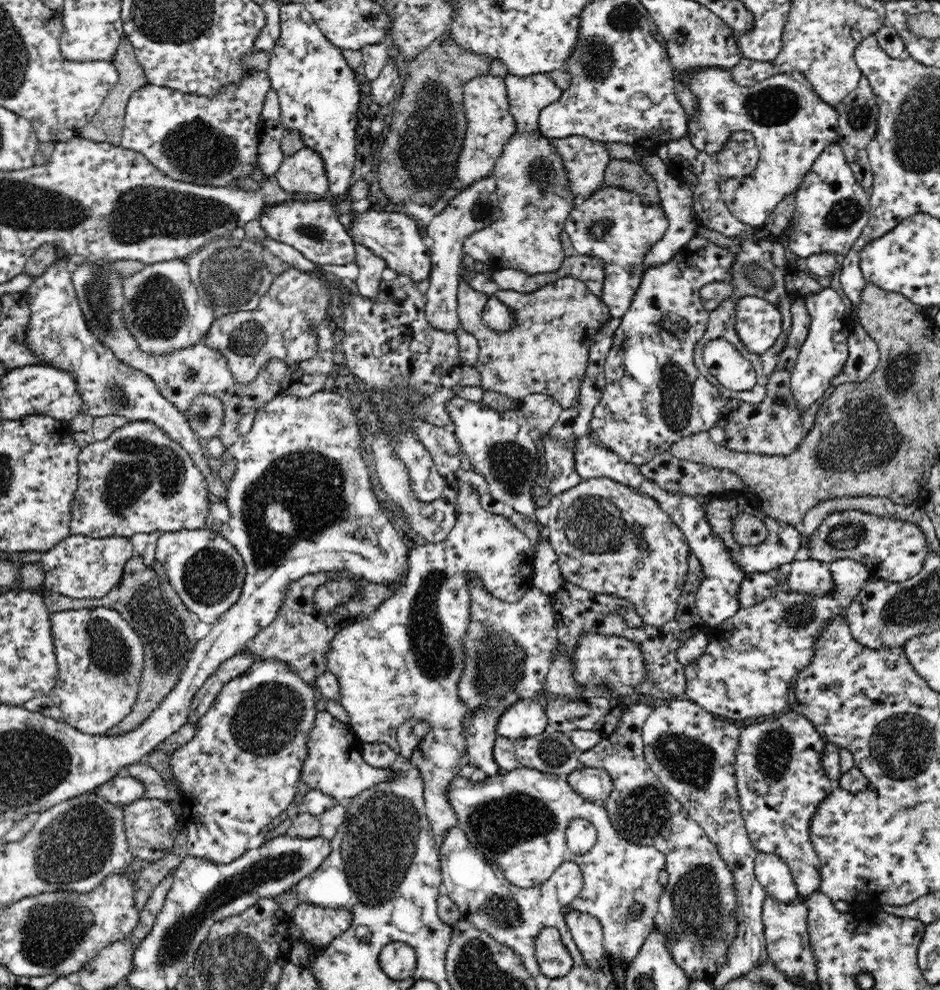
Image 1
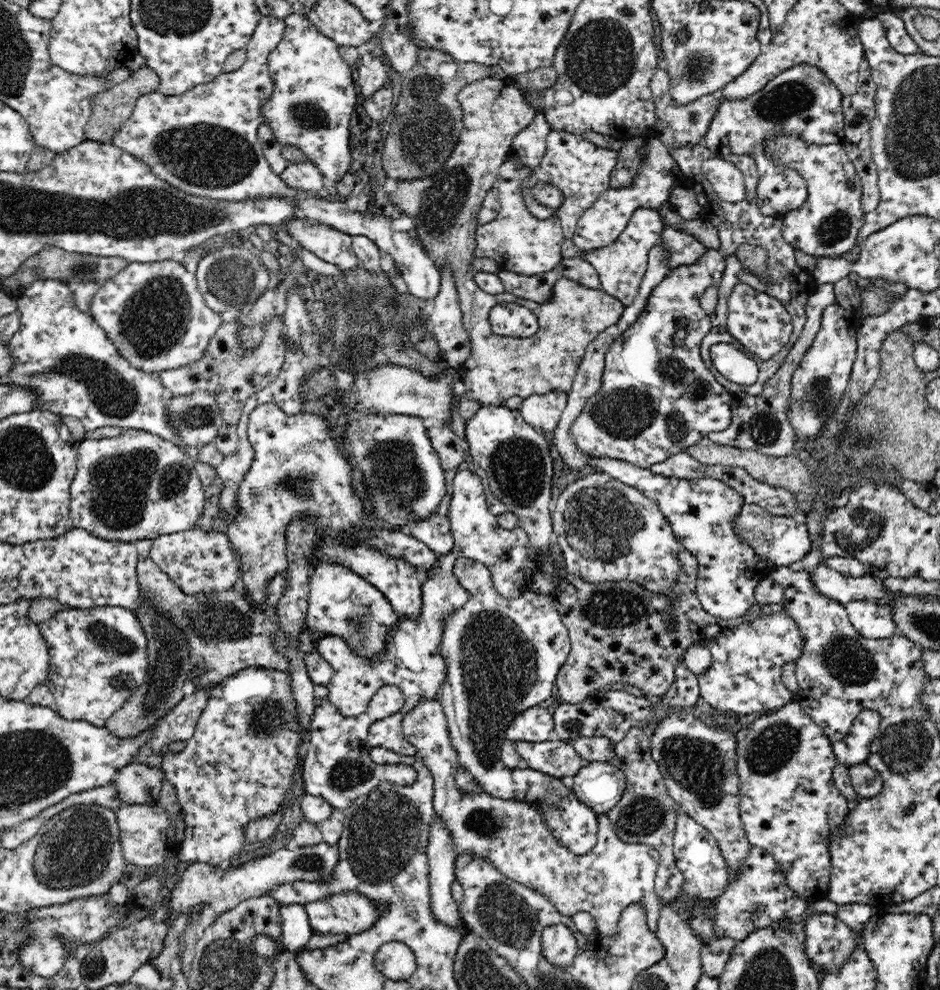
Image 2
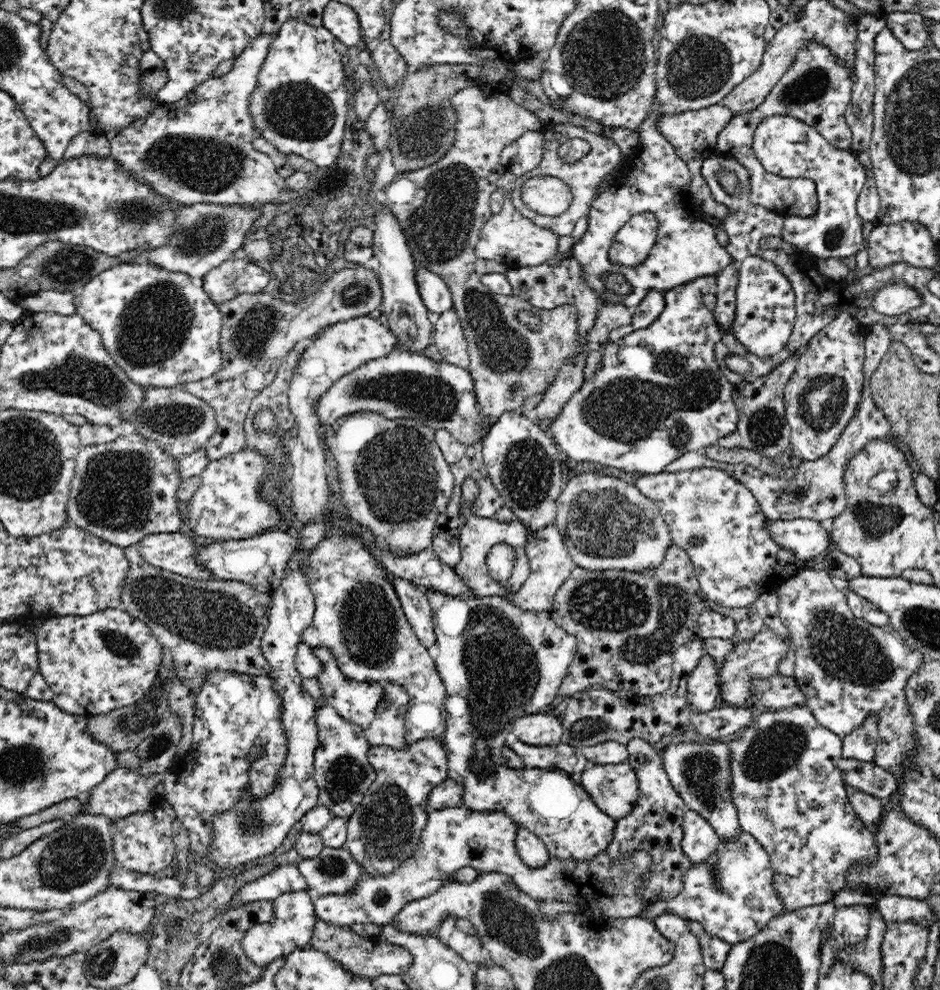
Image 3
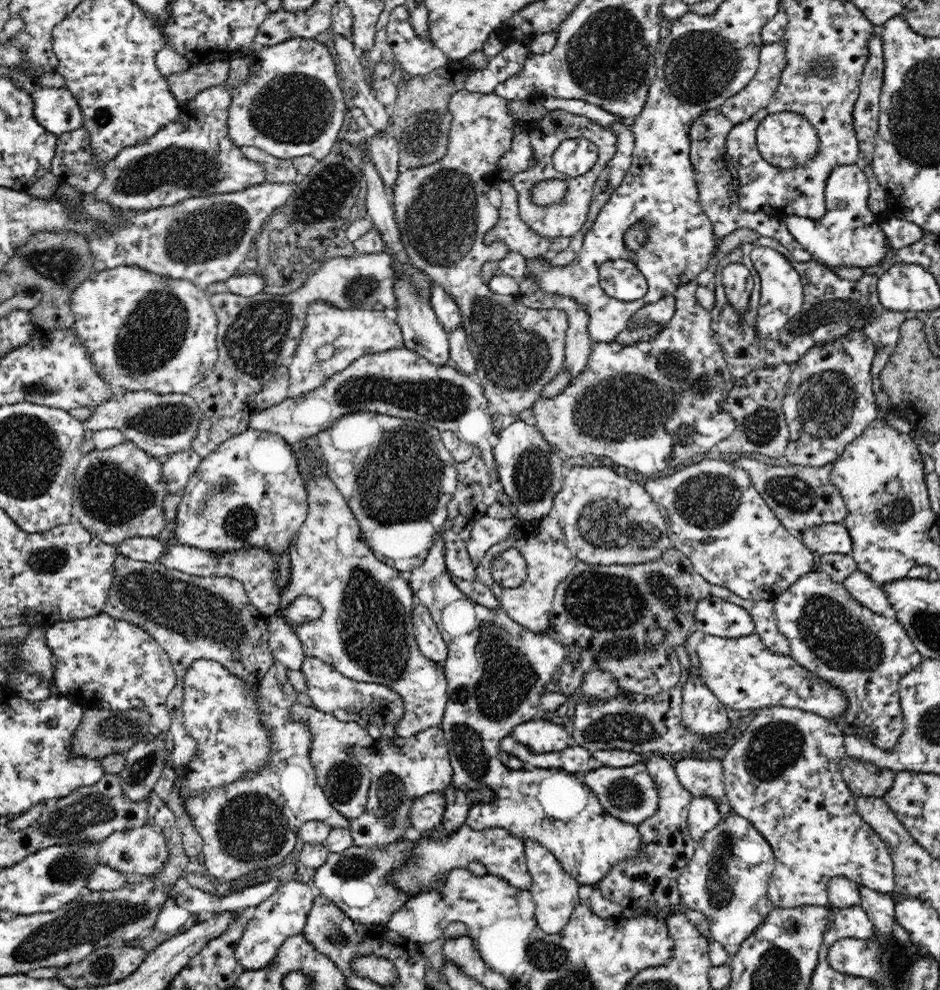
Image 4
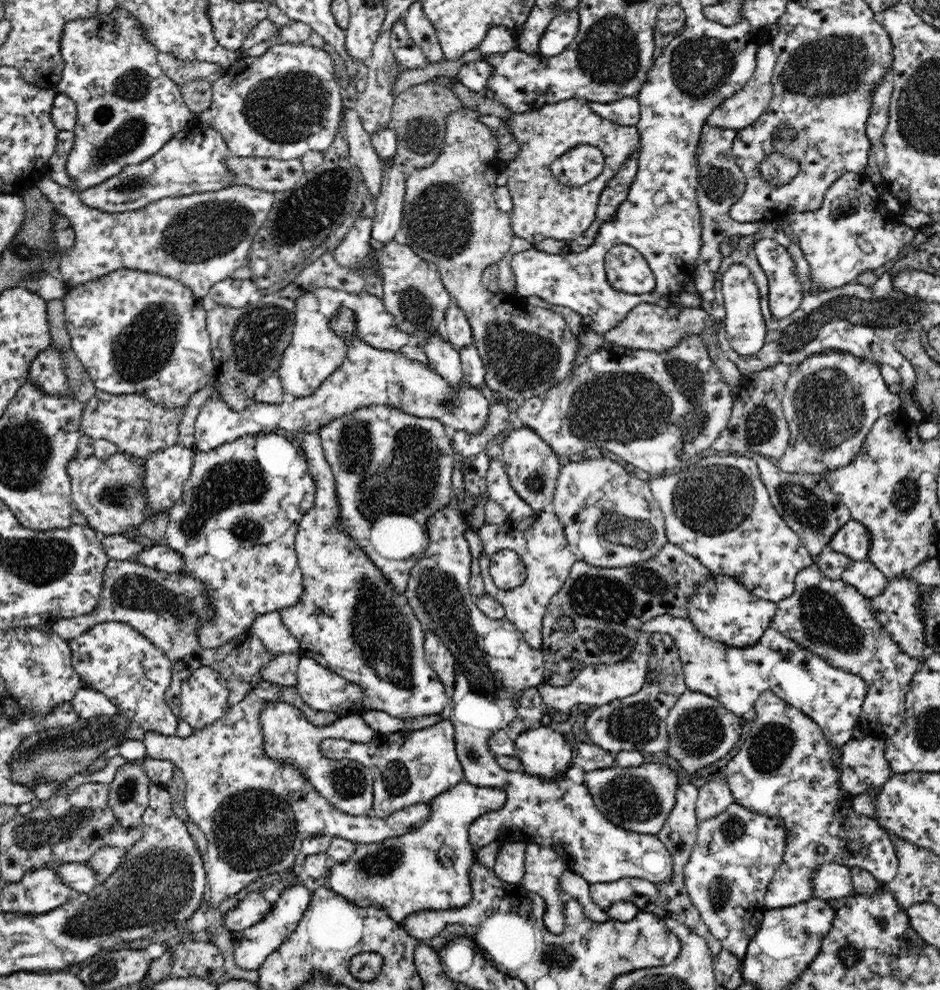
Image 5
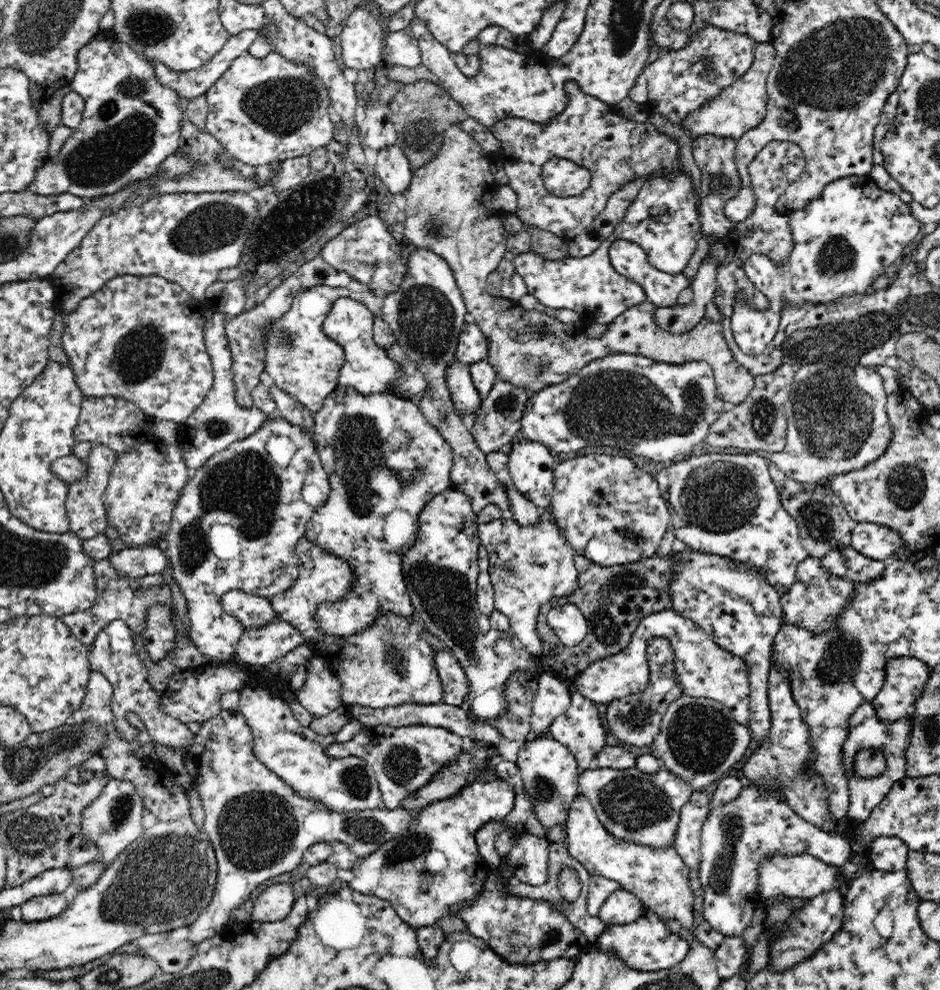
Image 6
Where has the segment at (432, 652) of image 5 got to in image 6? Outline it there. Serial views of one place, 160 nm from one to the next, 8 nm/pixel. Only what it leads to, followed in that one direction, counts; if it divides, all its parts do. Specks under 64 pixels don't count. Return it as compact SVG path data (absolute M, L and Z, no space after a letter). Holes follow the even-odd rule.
M448 649L437 650L434 660L436 670L444 687L442 702L459 707L463 706L465 696L469 691L469 682L465 670Z

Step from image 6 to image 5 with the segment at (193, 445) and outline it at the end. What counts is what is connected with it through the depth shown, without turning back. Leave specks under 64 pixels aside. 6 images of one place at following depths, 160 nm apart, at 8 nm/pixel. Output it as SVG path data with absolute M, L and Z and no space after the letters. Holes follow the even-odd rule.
M342 308L334 317L331 323L332 331L337 336L342 336L347 340L346 358L342 365L324 381L312 394L305 397L296 397L293 402L280 404L252 403L248 408L241 411L232 410L214 392L212 398L208 398L196 418L194 424L193 437L195 451L206 452L226 442L234 442L238 438L246 435L256 435L262 432L276 431L282 429L290 434L296 433L319 433L323 425L340 416L348 415L358 408L368 408L376 404L391 404L394 408L401 408L406 414L420 416L422 418L432 418L439 420L447 429L452 431L465 430L470 434L482 433L482 428L488 424L490 414L490 402L484 397L482 390L468 383L452 385L445 378L436 373L431 367L408 358L405 354L382 349L372 348L366 342L358 339L354 335L356 330L356 315L348 308Z

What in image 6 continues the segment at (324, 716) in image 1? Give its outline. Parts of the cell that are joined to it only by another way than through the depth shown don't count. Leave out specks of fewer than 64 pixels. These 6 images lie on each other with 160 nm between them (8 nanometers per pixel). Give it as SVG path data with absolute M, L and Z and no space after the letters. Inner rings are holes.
M252 685L241 689L236 709L244 715L252 731L253 751L256 758L278 775L280 780L290 785L297 796L322 802L329 810L340 814L386 809L378 780L366 760L357 756L334 758L325 752L329 744L348 742L362 730L364 726L357 718L352 716L340 731L323 736L312 731L309 726L302 726L280 693L273 695L262 687Z

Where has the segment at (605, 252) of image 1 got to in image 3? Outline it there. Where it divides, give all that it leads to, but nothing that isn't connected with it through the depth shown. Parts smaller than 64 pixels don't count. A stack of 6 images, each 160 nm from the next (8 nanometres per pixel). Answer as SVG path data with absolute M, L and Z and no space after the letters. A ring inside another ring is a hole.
M653 212L635 214L615 234L609 259L622 266L638 266L656 244L658 221Z

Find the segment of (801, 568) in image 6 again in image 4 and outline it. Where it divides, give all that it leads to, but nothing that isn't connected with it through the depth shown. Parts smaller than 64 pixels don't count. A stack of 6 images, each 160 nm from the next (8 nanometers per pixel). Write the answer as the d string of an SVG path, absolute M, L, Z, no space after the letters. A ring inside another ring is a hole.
M813 570L809 572L809 574L800 576L794 584L790 585L782 594L779 594L774 600L774 614L777 618L778 630L790 641L791 657L797 660L798 664L802 665L802 668L823 678L830 686L834 688L837 686L847 697L849 705L846 712L832 720L841 728L845 736L858 735L870 740L870 742L874 743L882 750L892 750L904 731L903 712L899 695L899 680L903 676L906 676L906 673L914 670L914 668L923 661L921 654L917 651L913 641L910 640L910 637L906 634L905 628L901 623L894 618L880 616L878 613L872 612L869 608L862 606L857 600L854 600L850 596L850 593L842 583L835 582L826 572L820 570Z

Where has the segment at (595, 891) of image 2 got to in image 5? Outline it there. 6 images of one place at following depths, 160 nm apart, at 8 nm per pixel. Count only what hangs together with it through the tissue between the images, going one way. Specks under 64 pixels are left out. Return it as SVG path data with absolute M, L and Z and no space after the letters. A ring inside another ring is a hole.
M319 433L293 434L295 444L305 452L309 473L316 485L314 506L299 522L295 536L295 552L303 575L303 592L296 604L280 608L282 622L296 637L302 657L314 659L322 666L358 685L364 691L365 710L376 709L402 720L443 714L450 703L444 683L425 659L425 630L405 594L392 591L382 571L346 533L340 523L340 507L336 499L334 475L324 456ZM504 841L493 866L497 877L510 884L521 884L525 872L526 844Z

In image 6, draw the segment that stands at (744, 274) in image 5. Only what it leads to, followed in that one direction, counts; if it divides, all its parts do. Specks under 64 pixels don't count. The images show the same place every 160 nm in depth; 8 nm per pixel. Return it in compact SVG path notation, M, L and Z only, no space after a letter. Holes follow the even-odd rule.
M869 174L862 176L842 176L842 179L834 180L826 184L824 190L822 190L820 193L820 196L815 197L814 200L810 200L810 202L808 202L804 208L800 208L793 211L792 213L789 213L788 217L794 246L792 248L792 252L790 252L790 256L786 258L786 262L779 266L777 259L770 259L765 255L753 254L746 259L746 262L743 265L743 269L749 278L749 282L757 291L765 294L770 300L770 308L768 308L766 312L759 312L754 305L749 304L749 302L747 302L744 297L742 297L742 293L735 294L735 298L738 300L734 302L734 308L732 308L732 333L734 334L734 340L736 341L736 344L740 350L750 355L751 357L762 354L762 351L767 348L767 346L774 340L774 338L776 338L776 334L778 334L780 318L782 316L782 310L786 308L786 305L795 304L802 306L802 304L827 304L828 302L838 300L838 298L841 296L859 295L868 291L872 291L871 286L874 282L874 279L878 278L880 275L884 275L884 272L886 272L886 268L888 268L888 266L894 264L894 262L896 262L896 260L899 258L904 257L907 252L907 247L910 244L914 244L924 231L924 225L910 214L909 203L902 202L900 197L893 192L886 192L882 190L882 188L880 188L878 184L875 183L875 180L872 179Z

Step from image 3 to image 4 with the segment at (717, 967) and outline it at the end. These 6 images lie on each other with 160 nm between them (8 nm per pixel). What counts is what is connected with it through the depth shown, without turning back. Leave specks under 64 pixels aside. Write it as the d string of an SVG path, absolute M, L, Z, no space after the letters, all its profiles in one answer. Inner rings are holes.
M645 754L642 761L652 777L656 789L658 789L658 795L660 795L658 810L648 820L636 825L642 839L640 854L636 858L617 862L617 865L614 865L609 873L597 882L596 887L605 899L618 902L623 907L644 912L649 910L656 914L662 914L668 910L685 914L690 923L702 933L702 936L707 938L708 959L710 959L711 966L729 964L732 956L728 954L720 942L712 938L708 920L702 913L679 906L681 898L677 880L685 866L694 857L696 850L688 827L688 810L693 797L678 781L674 767L664 759L662 754Z

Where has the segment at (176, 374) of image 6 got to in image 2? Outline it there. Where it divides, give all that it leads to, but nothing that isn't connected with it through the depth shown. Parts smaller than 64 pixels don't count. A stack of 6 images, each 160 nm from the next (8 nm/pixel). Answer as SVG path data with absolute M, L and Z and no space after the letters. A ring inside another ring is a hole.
M173 260L128 263L116 276L101 282L89 313L129 364L152 375L190 366L200 360L203 352L210 346L210 340L213 340L214 334L222 325L220 314L216 314L206 305L195 275Z

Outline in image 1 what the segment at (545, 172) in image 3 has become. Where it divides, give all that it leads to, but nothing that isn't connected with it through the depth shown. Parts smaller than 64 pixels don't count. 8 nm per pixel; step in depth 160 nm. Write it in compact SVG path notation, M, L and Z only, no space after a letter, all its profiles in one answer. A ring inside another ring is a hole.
M572 135L551 139L566 169L568 189L576 203L589 199L604 184L604 173L611 156L600 141Z

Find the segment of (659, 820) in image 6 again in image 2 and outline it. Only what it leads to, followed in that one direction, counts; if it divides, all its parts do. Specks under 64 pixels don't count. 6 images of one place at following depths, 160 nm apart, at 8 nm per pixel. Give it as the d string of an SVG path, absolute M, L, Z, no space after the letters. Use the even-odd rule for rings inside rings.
M589 762L574 778L574 795L594 813L607 814L622 800L626 775L609 762Z

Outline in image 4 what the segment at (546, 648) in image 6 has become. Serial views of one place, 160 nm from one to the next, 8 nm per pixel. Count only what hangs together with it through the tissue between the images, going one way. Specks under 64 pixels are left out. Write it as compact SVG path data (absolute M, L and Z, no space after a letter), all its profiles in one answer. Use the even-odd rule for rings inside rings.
M671 546L660 558L644 564L613 565L612 567L592 565L577 561L570 575L556 587L550 612L548 635L562 643L567 650L566 660L558 666L554 680L547 690L558 694L574 694L576 688L588 672L600 668L609 672L620 689L634 694L656 696L667 690L677 688L683 667L678 661L674 648L682 646L688 635L696 630L694 624L695 608L702 598L714 596L723 598L732 604L745 608L754 623L754 633L772 651L780 656L791 654L790 641L777 627L773 600L744 600L722 586L712 585L694 570L691 560L681 550ZM654 628L663 628L665 637L655 647L646 643L646 632Z

